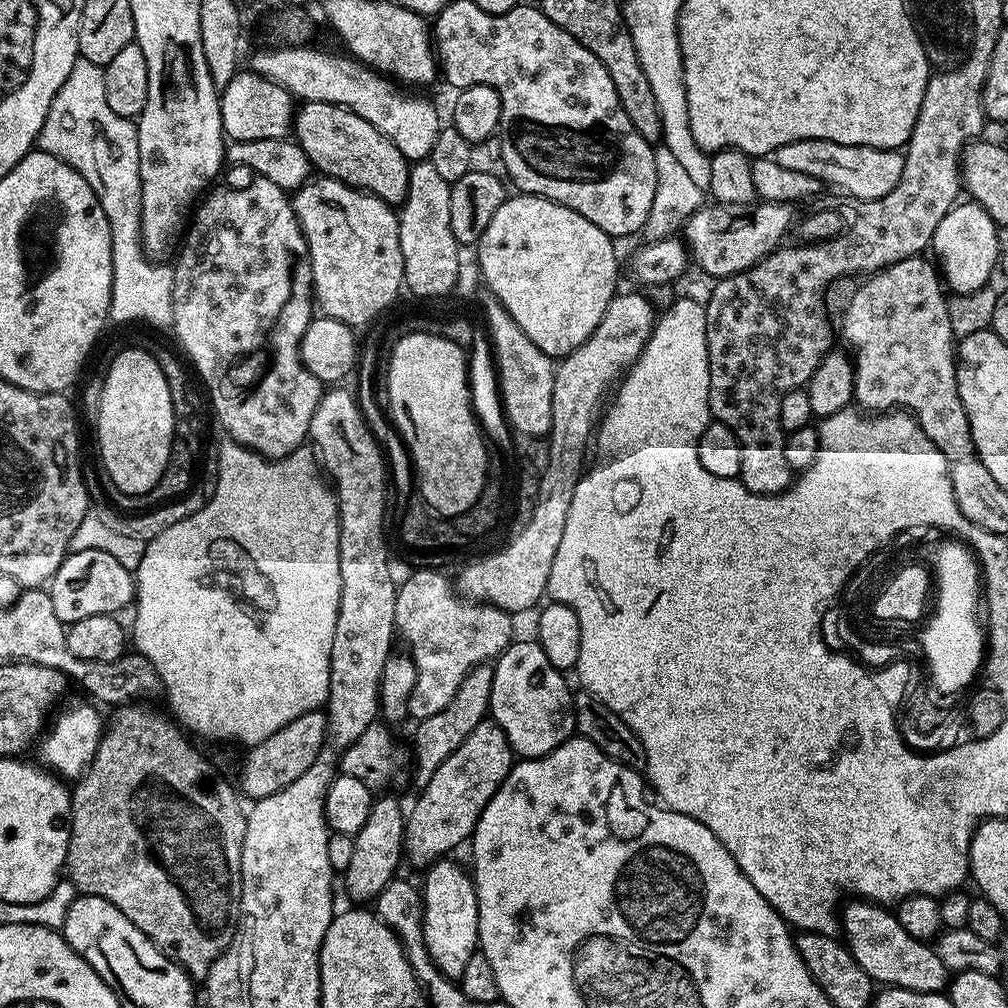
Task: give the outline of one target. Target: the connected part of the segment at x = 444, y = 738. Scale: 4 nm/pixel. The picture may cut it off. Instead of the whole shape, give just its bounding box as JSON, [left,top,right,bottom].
[414,666,492,786]

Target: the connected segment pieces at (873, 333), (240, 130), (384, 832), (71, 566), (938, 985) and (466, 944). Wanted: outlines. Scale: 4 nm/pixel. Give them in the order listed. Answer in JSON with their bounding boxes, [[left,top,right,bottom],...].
[[838,255,976,462],[220,70,294,141],[342,794,406,902],[46,550,136,625],[838,898,950,993],[422,858,478,981]]

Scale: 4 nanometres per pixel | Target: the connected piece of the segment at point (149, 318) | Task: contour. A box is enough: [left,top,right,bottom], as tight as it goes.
[38,59,172,329]

